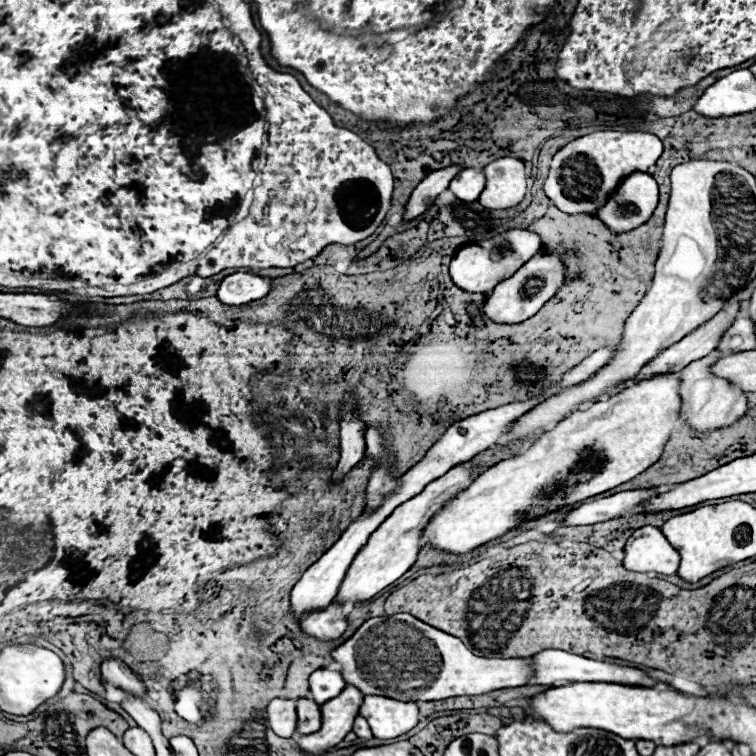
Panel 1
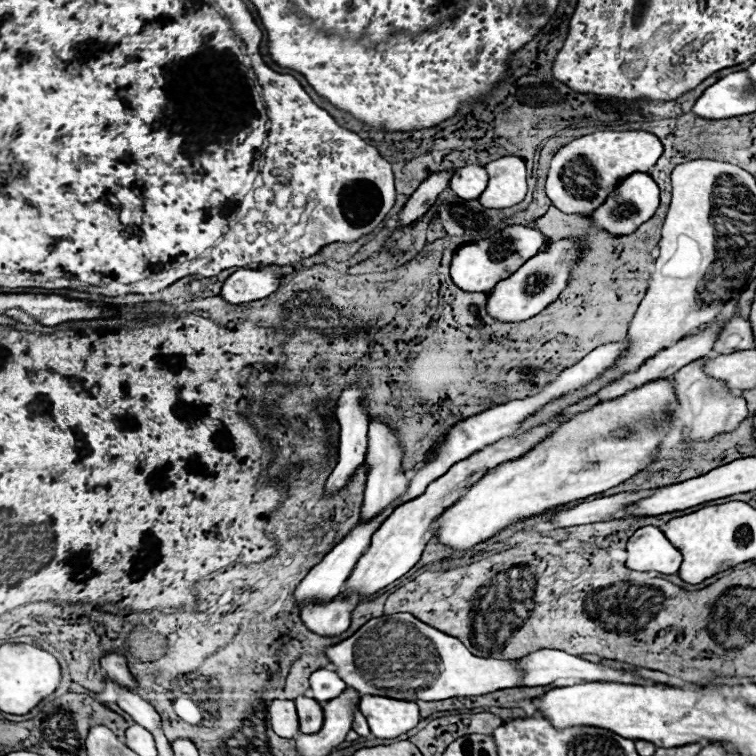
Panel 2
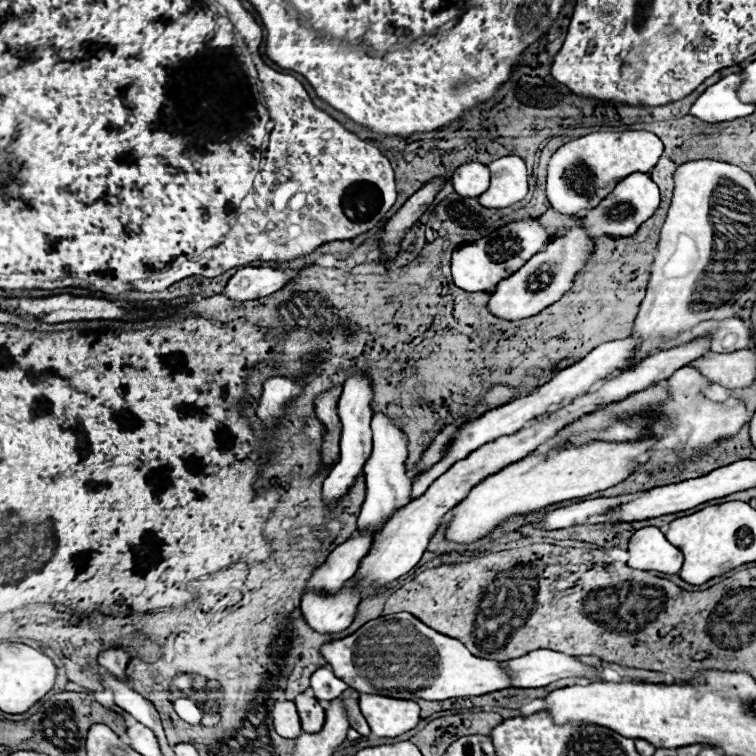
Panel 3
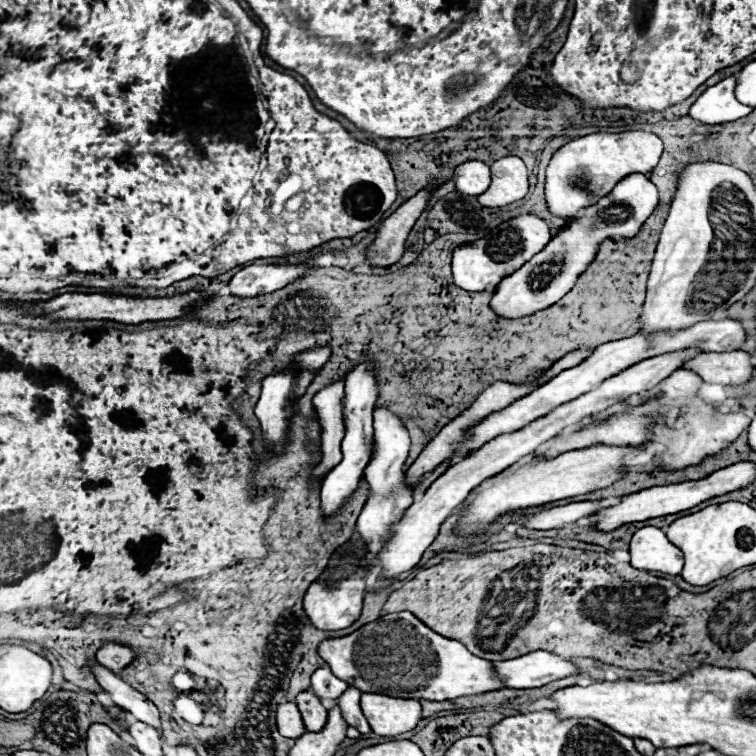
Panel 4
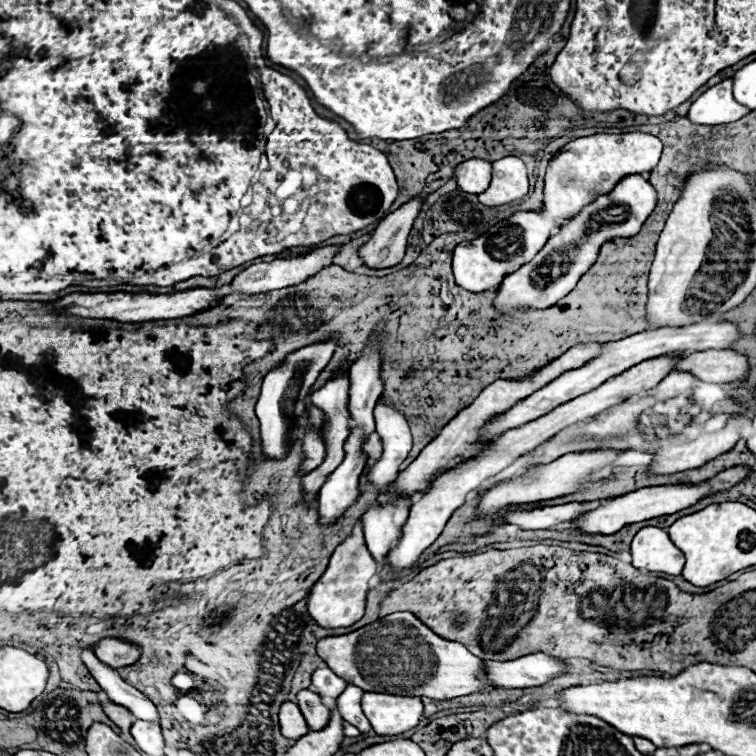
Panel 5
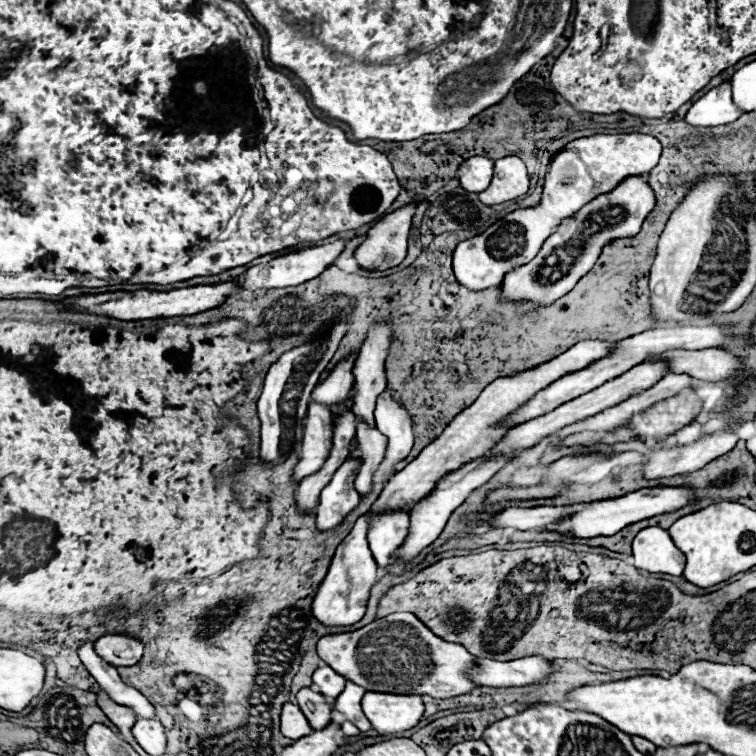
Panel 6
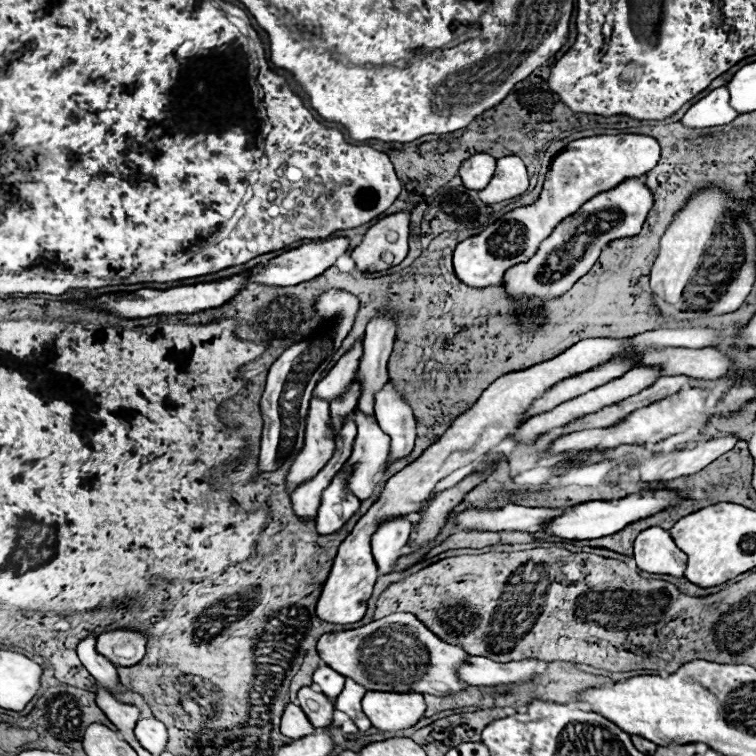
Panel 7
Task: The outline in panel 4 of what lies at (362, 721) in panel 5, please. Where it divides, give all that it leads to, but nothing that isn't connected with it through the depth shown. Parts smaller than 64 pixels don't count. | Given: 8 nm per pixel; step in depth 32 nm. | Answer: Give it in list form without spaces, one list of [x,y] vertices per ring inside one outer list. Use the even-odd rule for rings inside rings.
[[[348,688],[338,700],[340,700],[338,704],[340,704],[340,708],[342,708],[342,714],[344,714],[346,722],[348,722],[350,726],[354,726],[360,734],[368,734],[368,732],[370,732],[370,726],[368,726],[364,714],[362,714],[362,710],[360,710],[360,690]]]

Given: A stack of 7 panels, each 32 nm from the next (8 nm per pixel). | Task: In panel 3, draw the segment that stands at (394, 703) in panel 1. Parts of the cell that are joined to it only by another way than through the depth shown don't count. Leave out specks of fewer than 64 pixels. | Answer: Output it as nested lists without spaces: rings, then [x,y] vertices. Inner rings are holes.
[[[362,694],[360,710],[378,738],[396,738],[420,722],[420,706],[412,700],[396,700],[378,694]]]

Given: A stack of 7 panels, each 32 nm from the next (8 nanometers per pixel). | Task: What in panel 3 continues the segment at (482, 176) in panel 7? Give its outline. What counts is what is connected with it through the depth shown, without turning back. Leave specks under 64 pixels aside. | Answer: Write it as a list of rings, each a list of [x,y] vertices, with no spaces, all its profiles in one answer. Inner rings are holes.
[[[480,162],[464,164],[464,166],[456,168],[454,174],[452,174],[454,192],[460,194],[460,196],[478,198],[488,188],[488,180],[490,180],[488,168]]]

